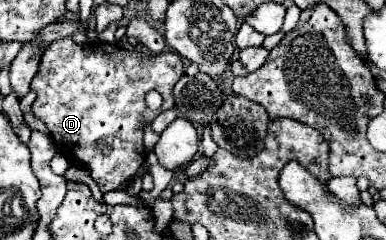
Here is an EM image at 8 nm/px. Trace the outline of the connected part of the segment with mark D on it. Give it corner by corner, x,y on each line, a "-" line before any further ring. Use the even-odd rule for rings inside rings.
73,39
53,41
45,53
39,67
37,77
31,81
31,89
37,99
33,103
33,113
39,117
51,131
51,137
57,149
73,163
87,165
91,169
91,177
97,181
99,189
115,191
123,183
129,183
137,169
145,163
145,147
143,147
143,125
151,123
161,111
171,109
173,103
173,87
183,75
183,61
173,51
163,51
159,55
133,53
121,49
117,45
95,43
95,45
77,45
-
155,89
163,97
163,105
157,111
151,111
145,105
145,95

